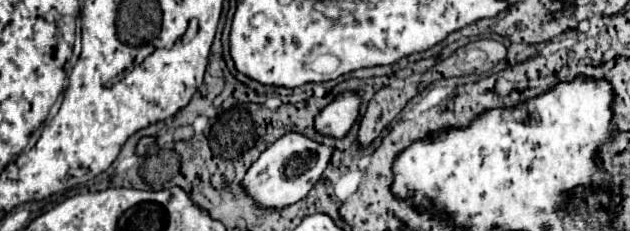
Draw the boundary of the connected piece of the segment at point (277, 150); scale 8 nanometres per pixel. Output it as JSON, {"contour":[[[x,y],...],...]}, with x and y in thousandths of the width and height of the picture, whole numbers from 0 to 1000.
{"contour":[[[456,576],[446,602],[440,602],[430,636],[424,636],[411,671],[411,688],[392,732],[383,810],[402,861],[405,896],[443,913],[456,887],[478,870],[497,818],[497,801],[506,784],[510,749],[516,740],[525,671],[529,671],[525,636],[487,602],[478,576]]]}

